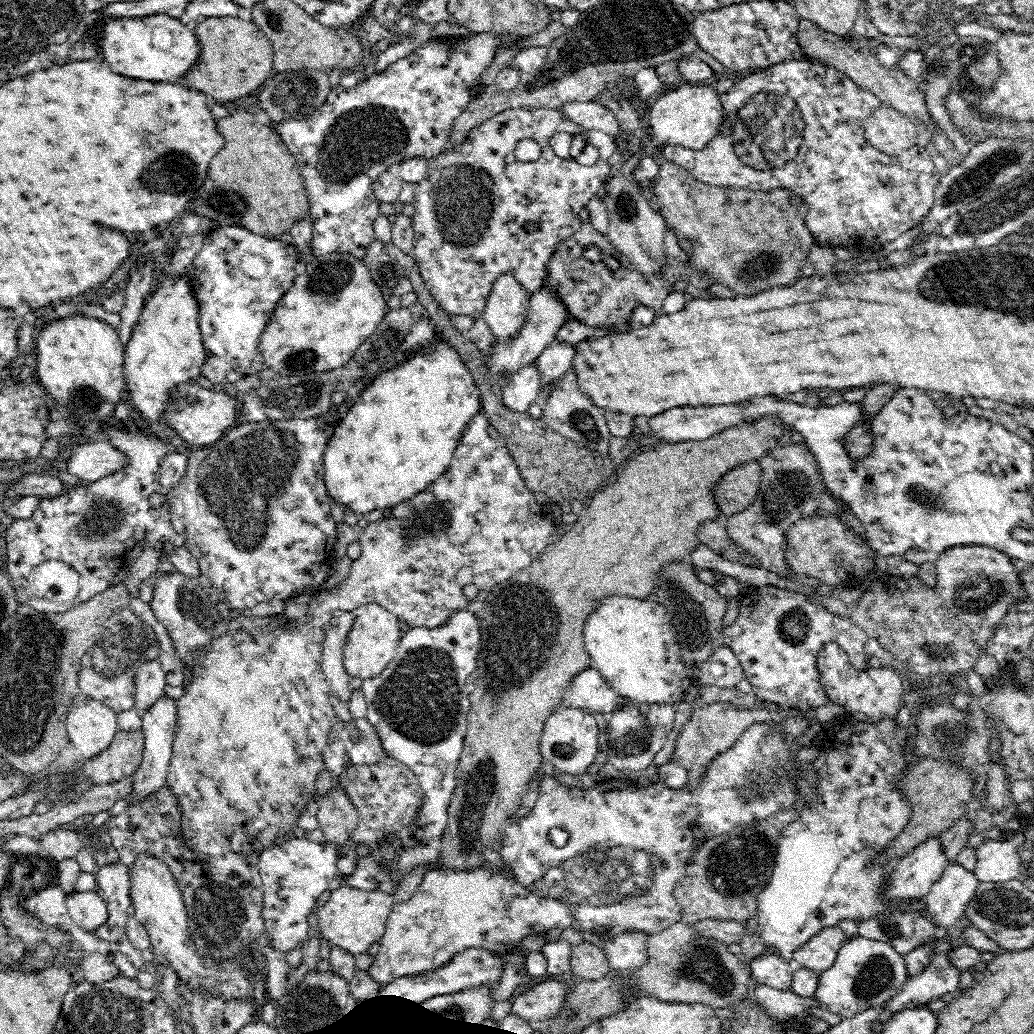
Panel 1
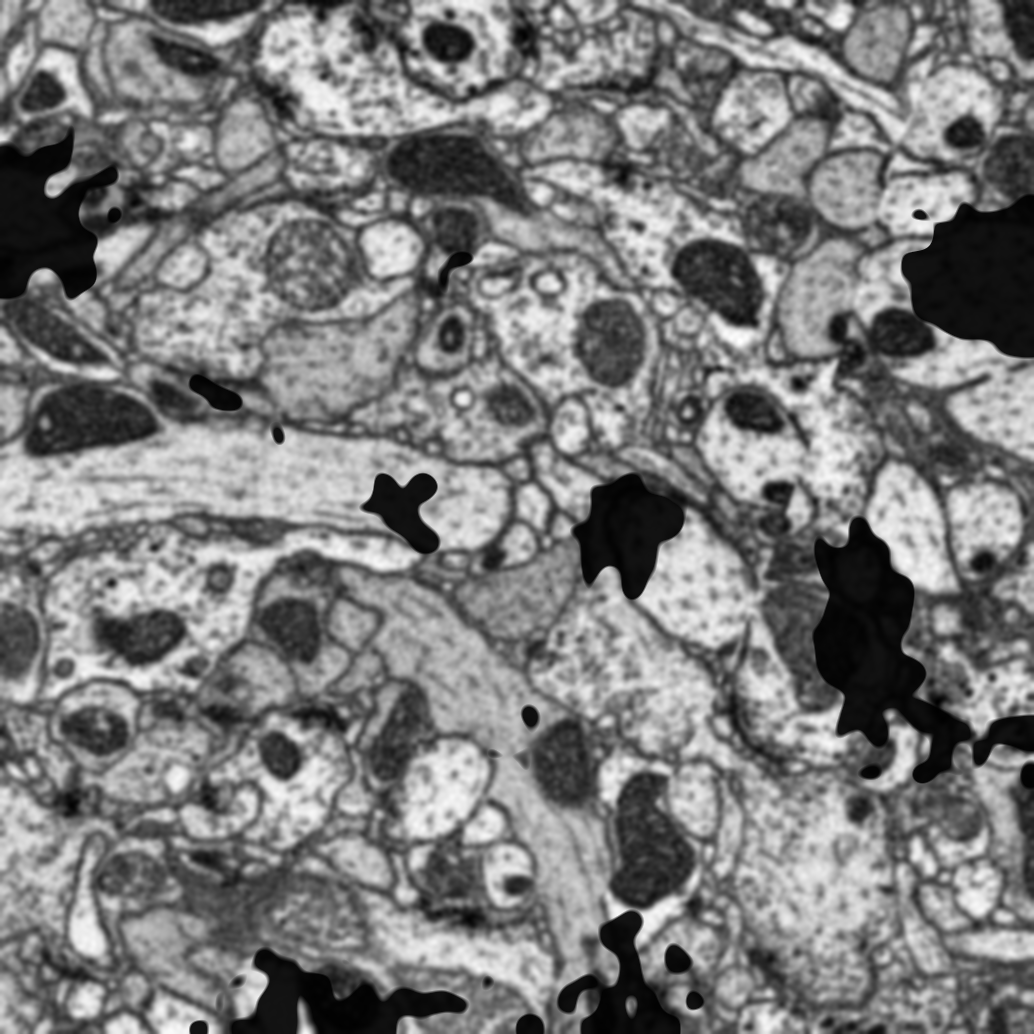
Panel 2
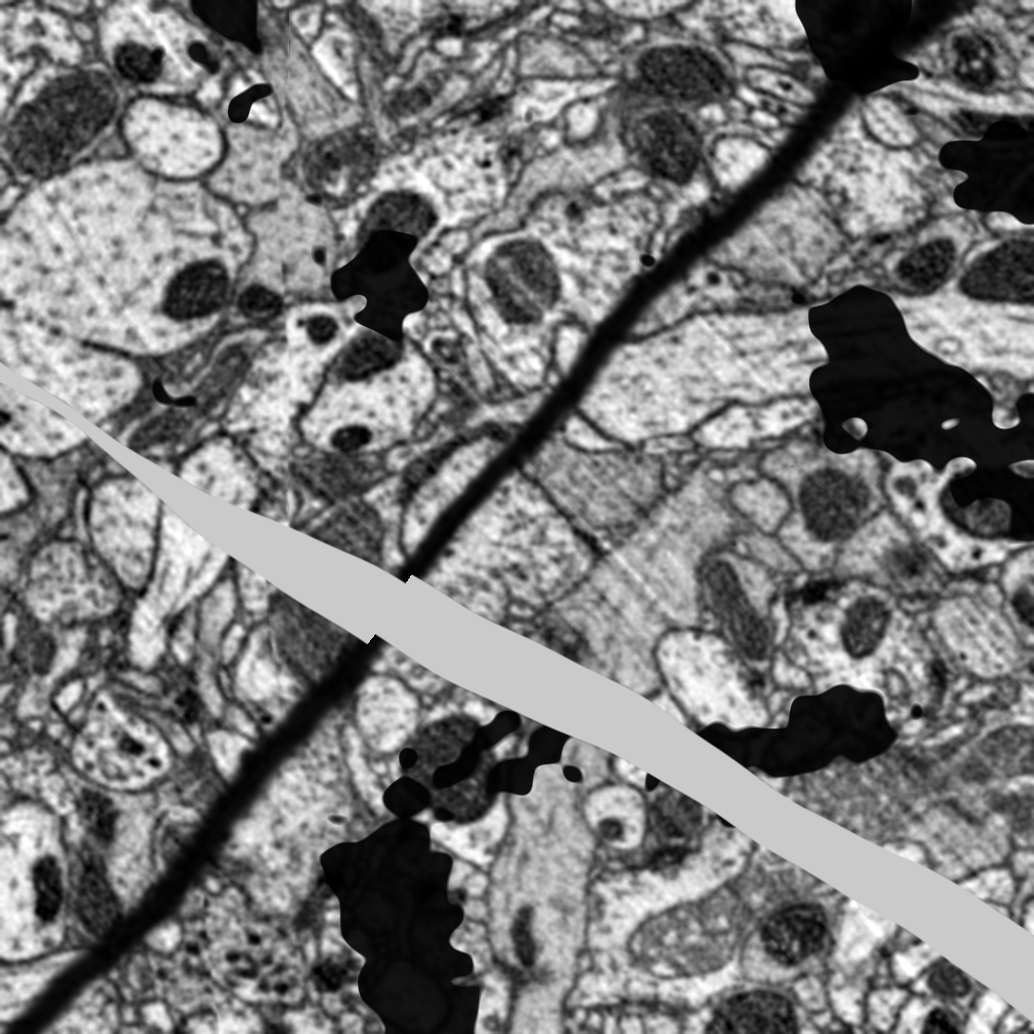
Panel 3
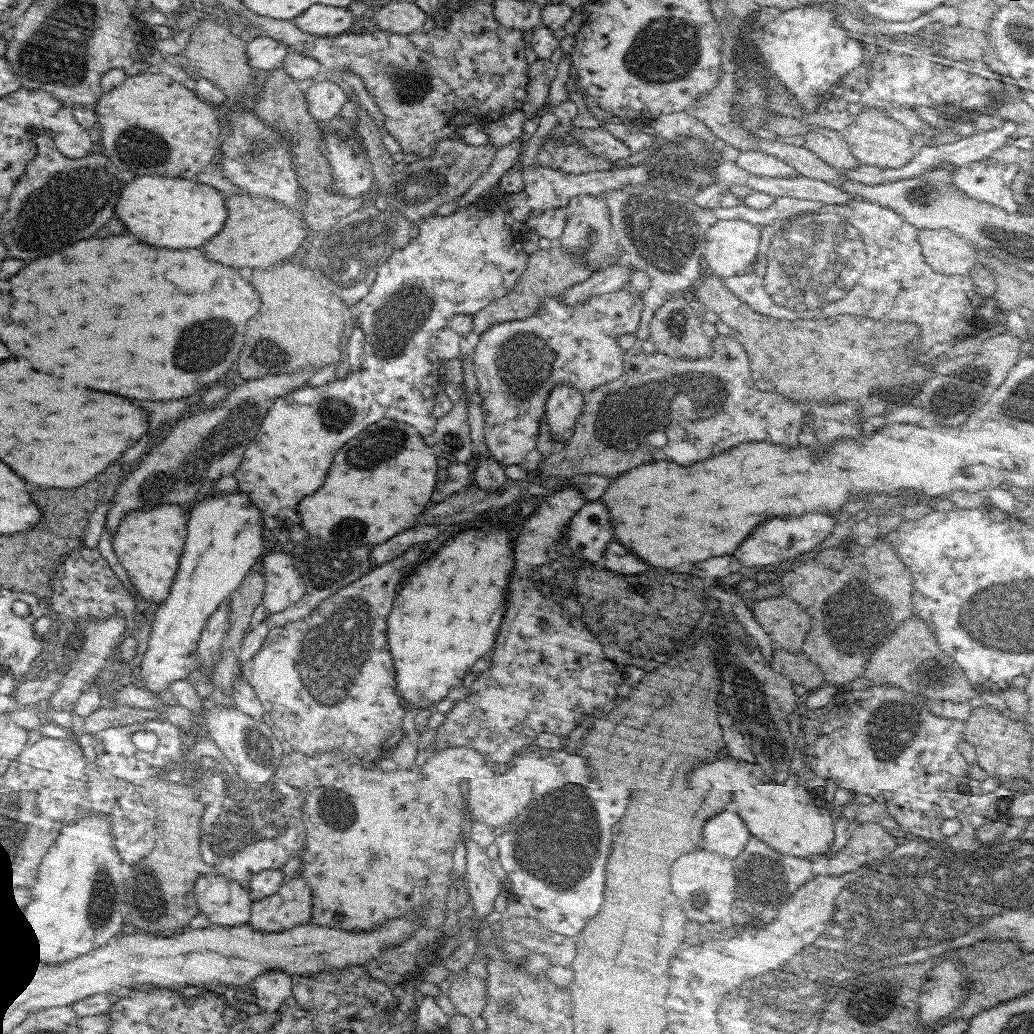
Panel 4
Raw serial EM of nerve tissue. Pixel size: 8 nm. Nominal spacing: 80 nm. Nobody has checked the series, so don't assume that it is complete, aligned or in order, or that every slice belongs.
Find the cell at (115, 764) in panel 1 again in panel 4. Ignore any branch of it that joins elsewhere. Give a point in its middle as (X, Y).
(290, 907)

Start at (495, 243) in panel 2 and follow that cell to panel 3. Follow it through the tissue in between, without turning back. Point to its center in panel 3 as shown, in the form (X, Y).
(632, 179)

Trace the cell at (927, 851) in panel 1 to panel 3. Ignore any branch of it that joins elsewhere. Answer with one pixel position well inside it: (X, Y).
(999, 885)

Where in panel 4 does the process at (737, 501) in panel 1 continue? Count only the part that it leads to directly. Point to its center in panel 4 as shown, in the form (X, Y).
(783, 619)

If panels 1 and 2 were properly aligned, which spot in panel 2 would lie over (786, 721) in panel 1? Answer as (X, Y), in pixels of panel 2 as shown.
(293, 857)

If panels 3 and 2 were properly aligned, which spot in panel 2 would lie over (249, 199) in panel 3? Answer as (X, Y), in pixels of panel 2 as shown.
(867, 223)

